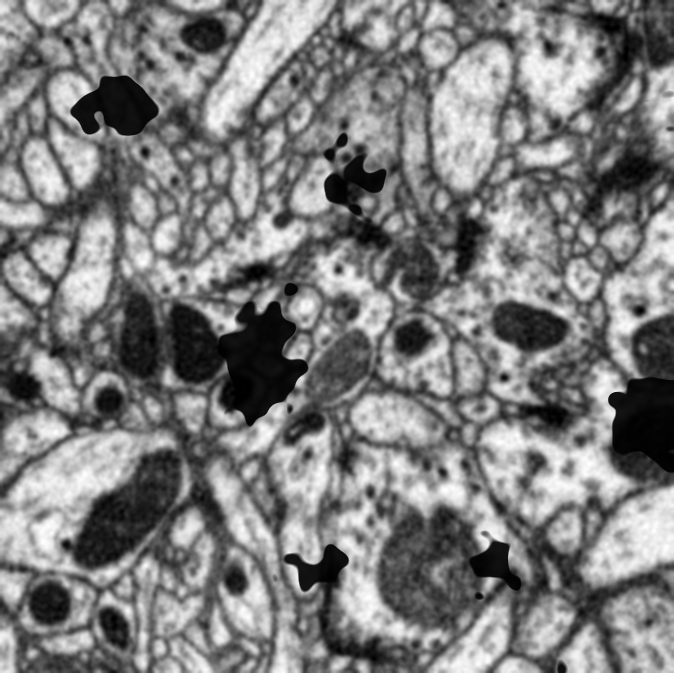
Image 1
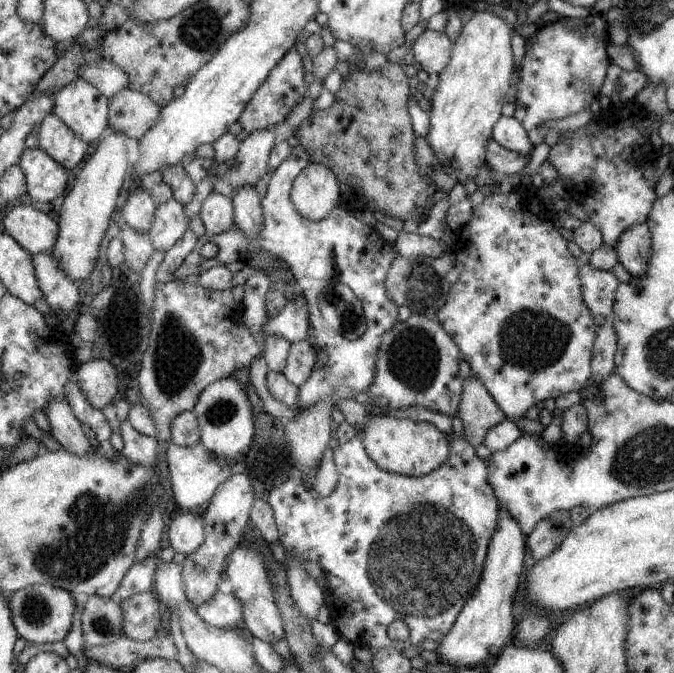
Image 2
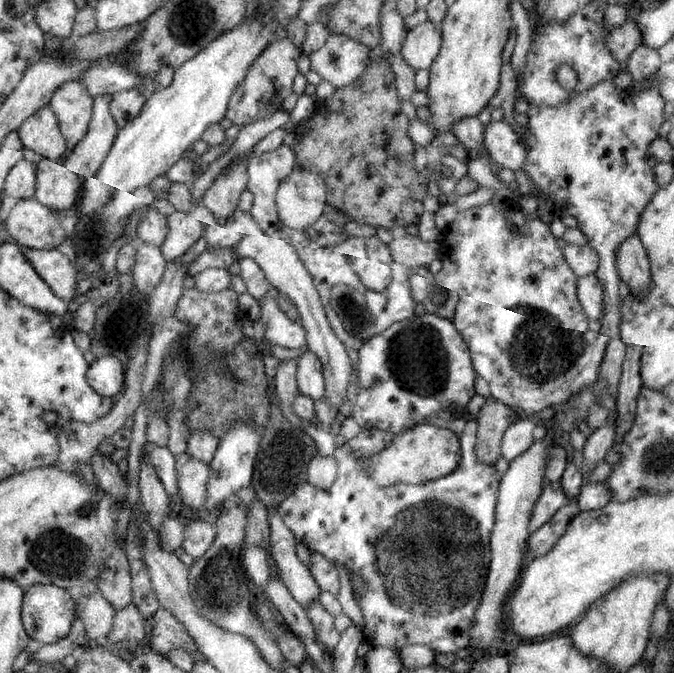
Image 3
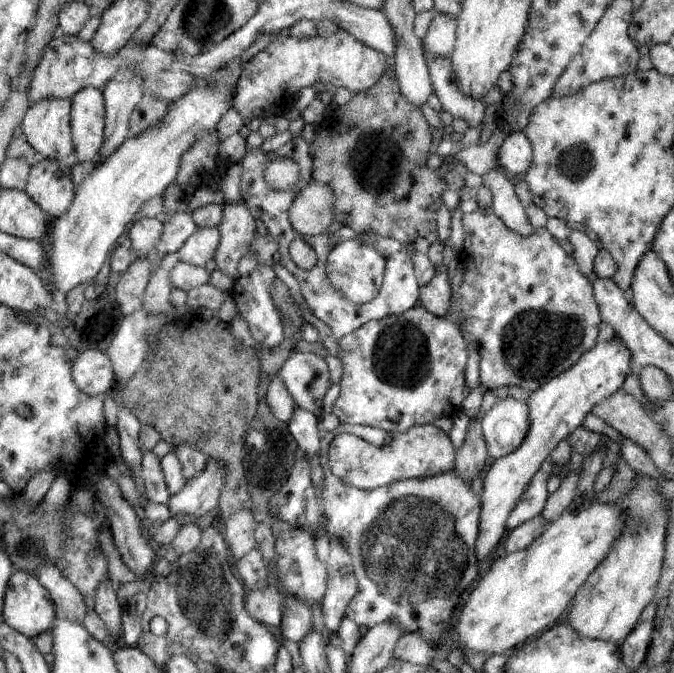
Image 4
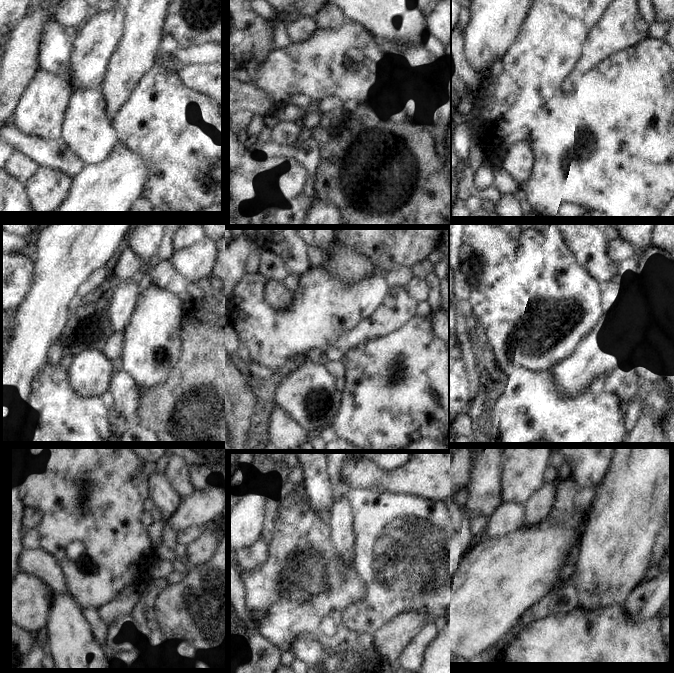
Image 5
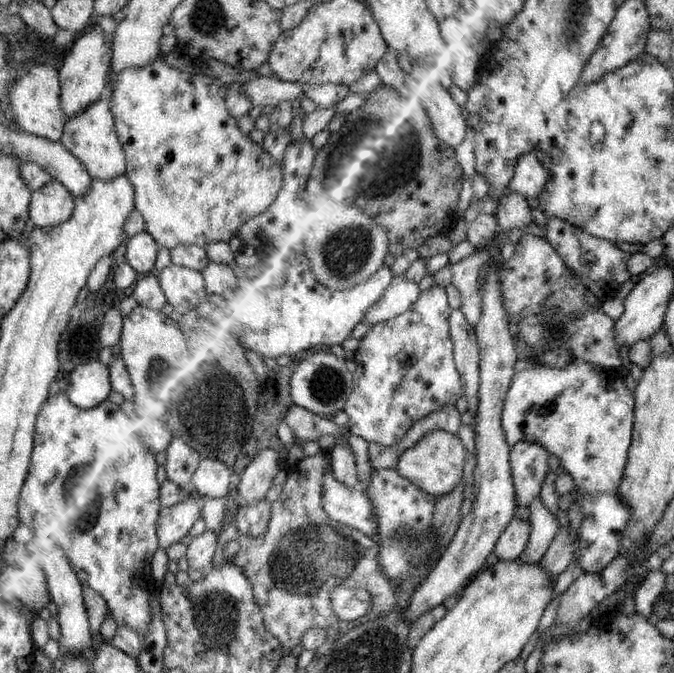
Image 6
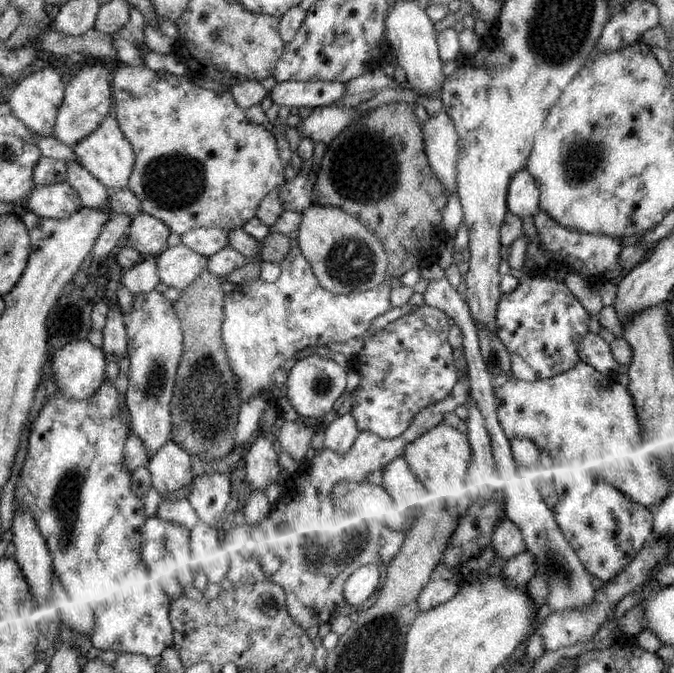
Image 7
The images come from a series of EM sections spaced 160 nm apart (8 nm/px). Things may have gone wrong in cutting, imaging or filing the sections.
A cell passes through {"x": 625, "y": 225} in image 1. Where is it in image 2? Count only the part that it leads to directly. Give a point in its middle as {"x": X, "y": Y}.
{"x": 634, "y": 246}

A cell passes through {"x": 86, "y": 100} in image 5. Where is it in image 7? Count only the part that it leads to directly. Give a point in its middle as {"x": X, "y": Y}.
{"x": 107, "y": 153}

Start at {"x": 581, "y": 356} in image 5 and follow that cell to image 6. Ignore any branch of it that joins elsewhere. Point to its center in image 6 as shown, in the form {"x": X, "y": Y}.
{"x": 645, "y": 306}

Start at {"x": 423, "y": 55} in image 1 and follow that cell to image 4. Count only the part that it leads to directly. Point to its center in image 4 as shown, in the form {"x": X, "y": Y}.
{"x": 439, "y": 41}

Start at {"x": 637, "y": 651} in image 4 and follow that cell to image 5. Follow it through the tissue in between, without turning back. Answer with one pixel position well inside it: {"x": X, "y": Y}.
{"x": 646, "y": 600}

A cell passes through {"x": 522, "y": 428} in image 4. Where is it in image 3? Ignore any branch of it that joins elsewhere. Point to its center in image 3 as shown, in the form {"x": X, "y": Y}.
{"x": 517, "y": 439}

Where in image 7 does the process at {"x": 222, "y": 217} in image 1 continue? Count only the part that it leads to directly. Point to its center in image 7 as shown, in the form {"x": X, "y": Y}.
{"x": 179, "y": 266}

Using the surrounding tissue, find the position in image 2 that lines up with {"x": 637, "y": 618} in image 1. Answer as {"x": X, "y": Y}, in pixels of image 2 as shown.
{"x": 630, "y": 620}

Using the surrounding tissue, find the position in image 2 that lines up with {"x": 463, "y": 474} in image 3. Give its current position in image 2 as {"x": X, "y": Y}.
{"x": 451, "y": 470}

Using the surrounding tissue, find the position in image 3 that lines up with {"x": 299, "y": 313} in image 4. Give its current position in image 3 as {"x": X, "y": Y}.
{"x": 311, "y": 317}

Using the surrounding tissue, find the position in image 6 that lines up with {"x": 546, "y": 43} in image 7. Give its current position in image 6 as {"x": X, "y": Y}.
{"x": 549, "y": 42}

